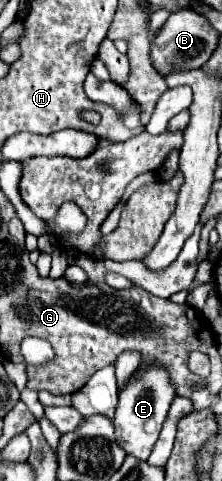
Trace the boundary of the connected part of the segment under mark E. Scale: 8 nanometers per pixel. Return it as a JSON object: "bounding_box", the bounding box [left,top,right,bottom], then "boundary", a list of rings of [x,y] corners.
{"bounding_box":[114,366,174,460],"boundary":[[[148,366],[140,374],[132,374],[128,380],[126,390],[120,392],[116,416],[114,416],[114,440],[124,448],[126,454],[138,456],[138,460],[148,460],[152,454],[152,448],[160,436],[162,422],[168,416],[170,404],[174,400],[174,388],[170,386],[170,376],[160,366]]]}

